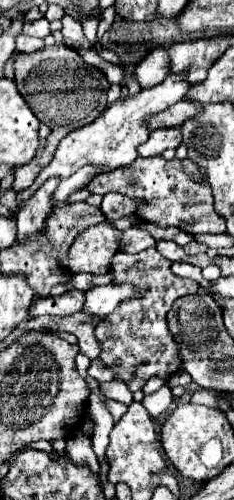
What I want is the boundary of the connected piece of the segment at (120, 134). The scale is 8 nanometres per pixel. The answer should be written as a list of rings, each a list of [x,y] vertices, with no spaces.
[[[169,75],[163,83],[159,83],[157,87],[149,89],[149,91],[141,91],[135,97],[127,97],[125,101],[117,101],[113,103],[105,113],[101,113],[93,123],[71,131],[67,137],[61,139],[53,161],[37,175],[35,183],[27,189],[27,191],[19,191],[17,193],[17,203],[21,205],[25,199],[29,199],[27,195],[33,195],[33,187],[41,187],[49,177],[69,177],[73,175],[77,169],[81,169],[83,165],[103,165],[103,171],[111,171],[117,167],[125,167],[129,163],[133,163],[137,159],[137,147],[143,145],[149,137],[149,131],[145,127],[145,119],[153,113],[159,113],[161,109],[181,101],[185,97],[185,93],[189,91],[189,83],[185,81],[185,75]]]

